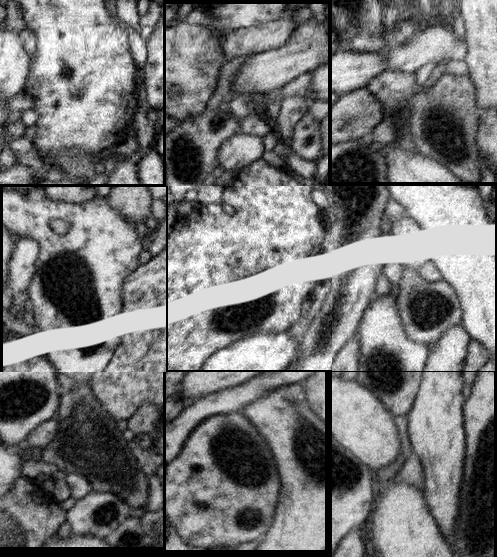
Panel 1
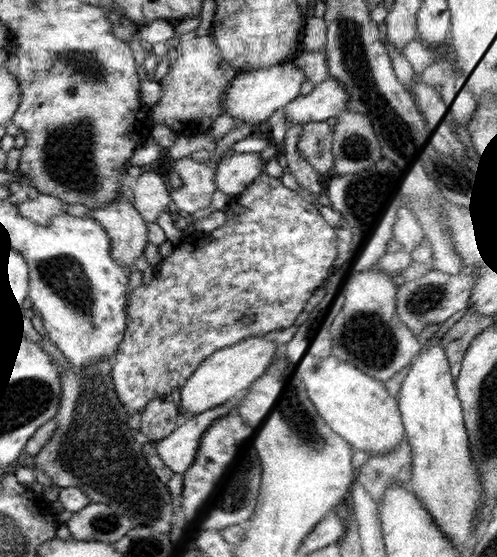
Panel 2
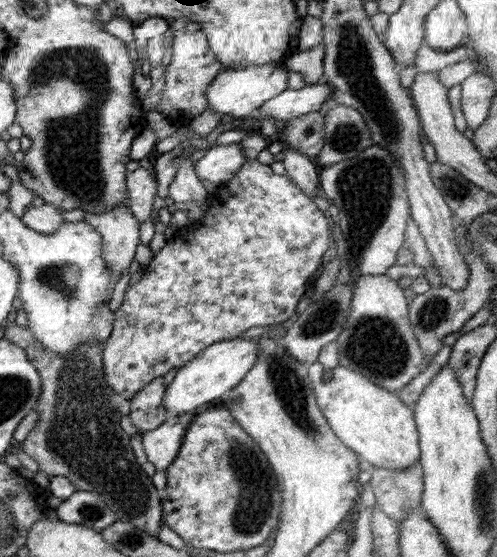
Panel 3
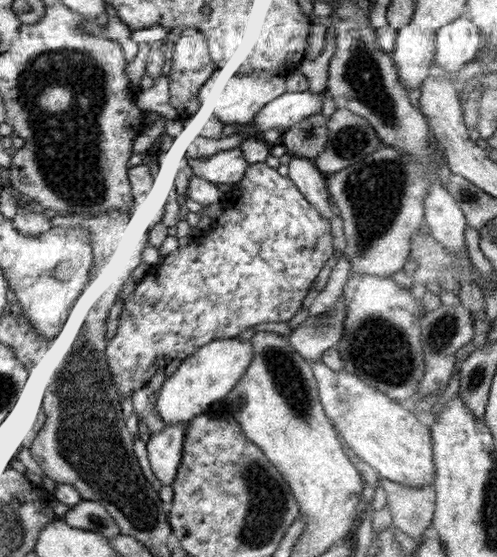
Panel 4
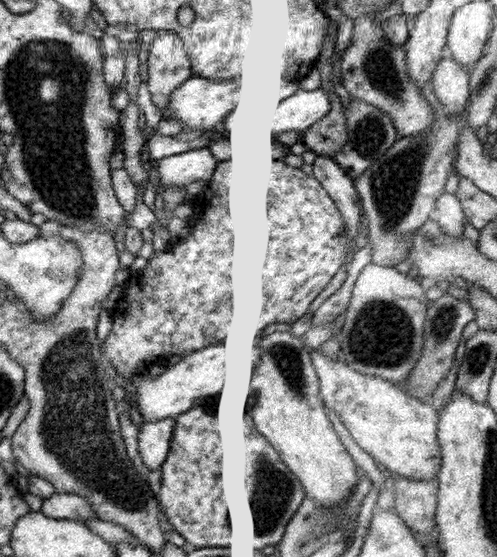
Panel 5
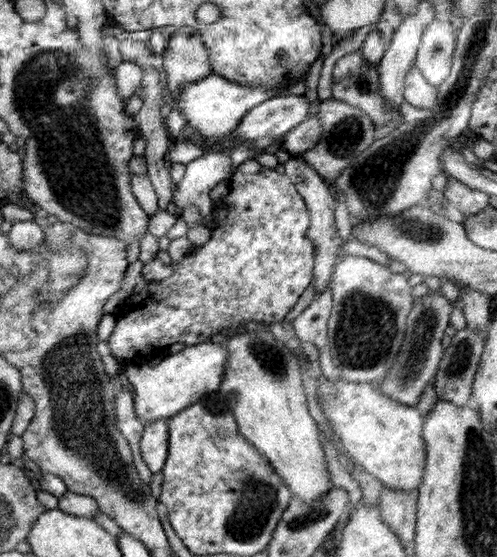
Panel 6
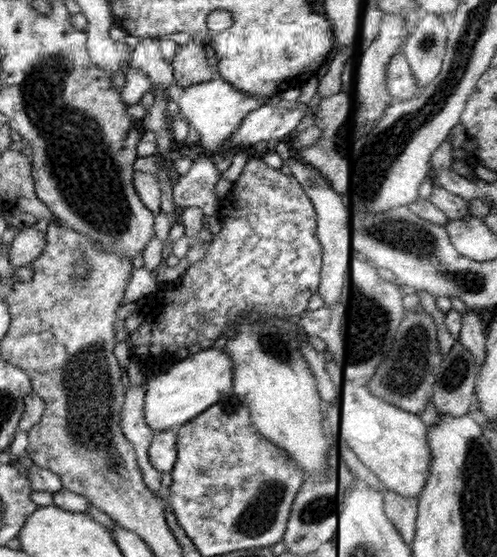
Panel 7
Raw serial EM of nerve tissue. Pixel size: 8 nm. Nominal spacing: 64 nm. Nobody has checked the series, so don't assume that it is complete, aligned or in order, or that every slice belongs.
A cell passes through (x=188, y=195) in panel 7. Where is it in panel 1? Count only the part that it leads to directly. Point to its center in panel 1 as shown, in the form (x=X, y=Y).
(x=241, y=150)

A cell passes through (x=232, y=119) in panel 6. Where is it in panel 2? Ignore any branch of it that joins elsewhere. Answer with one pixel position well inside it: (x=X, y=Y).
(x=255, y=96)

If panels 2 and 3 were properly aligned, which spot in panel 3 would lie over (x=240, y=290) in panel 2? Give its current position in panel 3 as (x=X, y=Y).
(x=234, y=280)

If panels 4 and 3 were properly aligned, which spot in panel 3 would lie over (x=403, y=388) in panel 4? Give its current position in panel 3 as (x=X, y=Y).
(x=393, y=376)

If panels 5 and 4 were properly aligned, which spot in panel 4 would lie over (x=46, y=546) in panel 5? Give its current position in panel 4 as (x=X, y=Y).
(x=68, y=553)

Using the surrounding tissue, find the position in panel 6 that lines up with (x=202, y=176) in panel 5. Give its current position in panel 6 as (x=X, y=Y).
(x=225, y=179)

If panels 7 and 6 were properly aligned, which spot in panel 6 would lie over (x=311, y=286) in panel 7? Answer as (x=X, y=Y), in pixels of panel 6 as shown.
(x=300, y=287)

